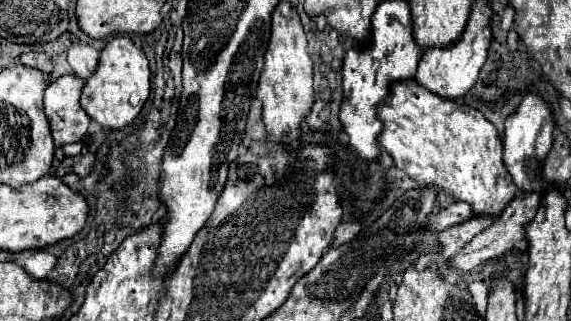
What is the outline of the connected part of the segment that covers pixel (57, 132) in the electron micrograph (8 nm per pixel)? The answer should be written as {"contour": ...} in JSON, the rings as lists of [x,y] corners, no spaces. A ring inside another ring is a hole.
{"contour":[[[63,75],[45,89],[45,115],[57,147],[81,141],[91,123],[79,103],[83,81],[77,75]]]}

